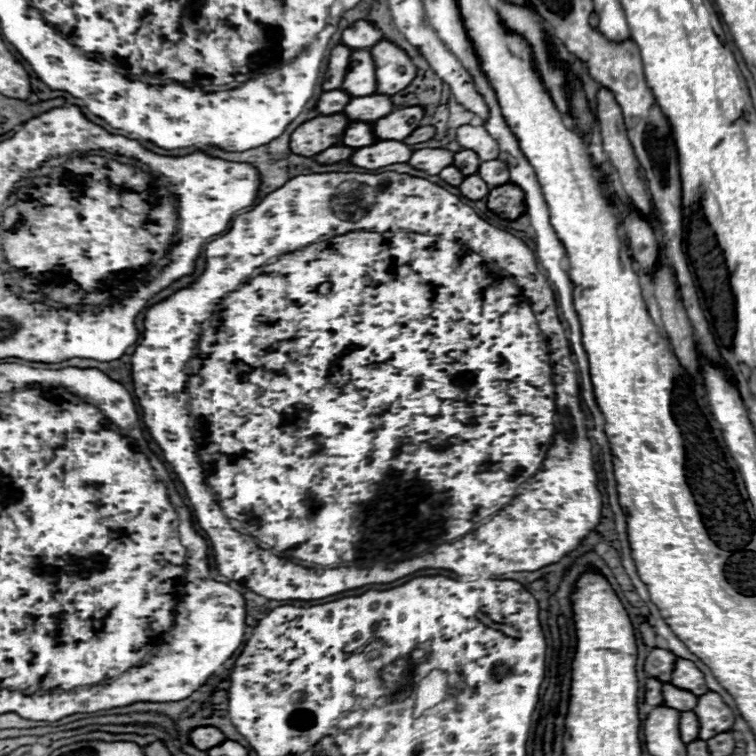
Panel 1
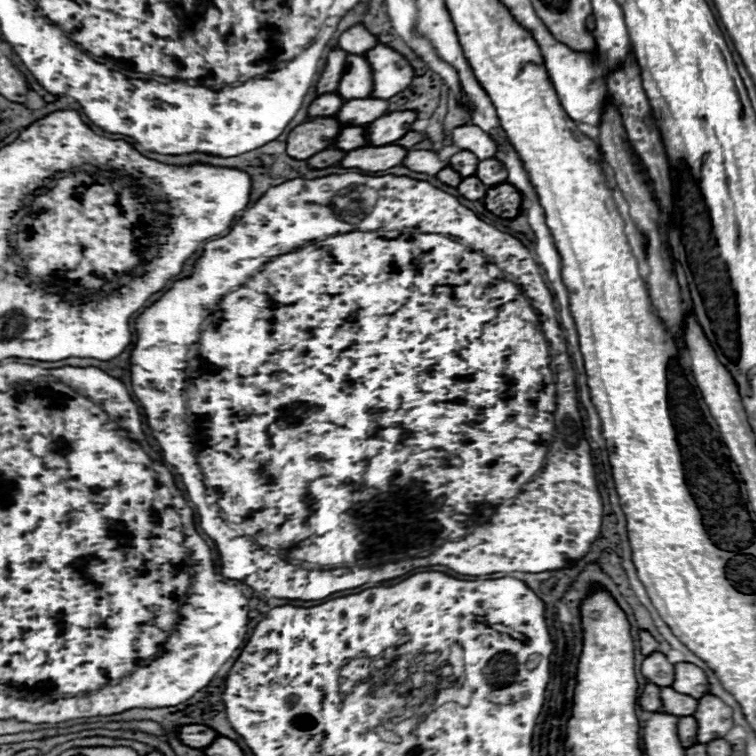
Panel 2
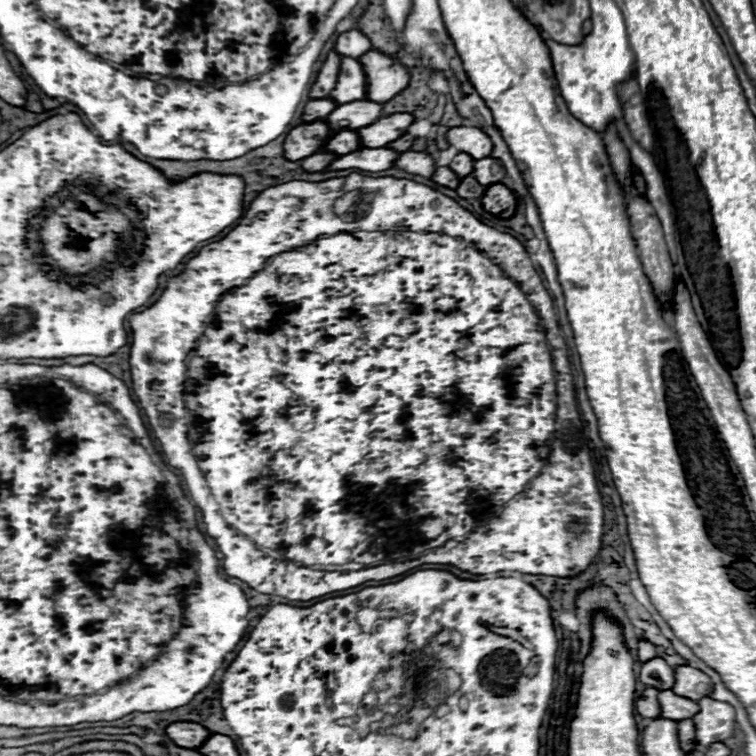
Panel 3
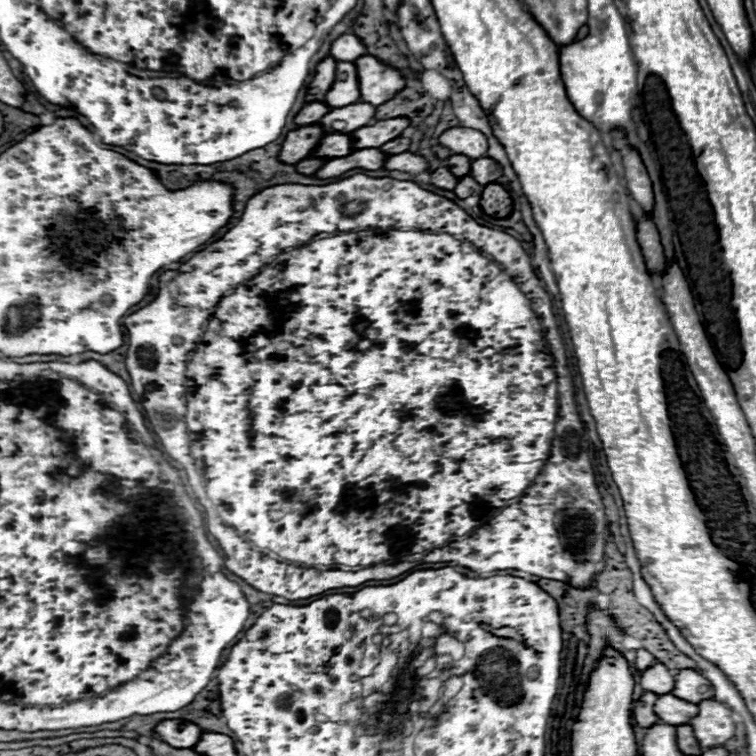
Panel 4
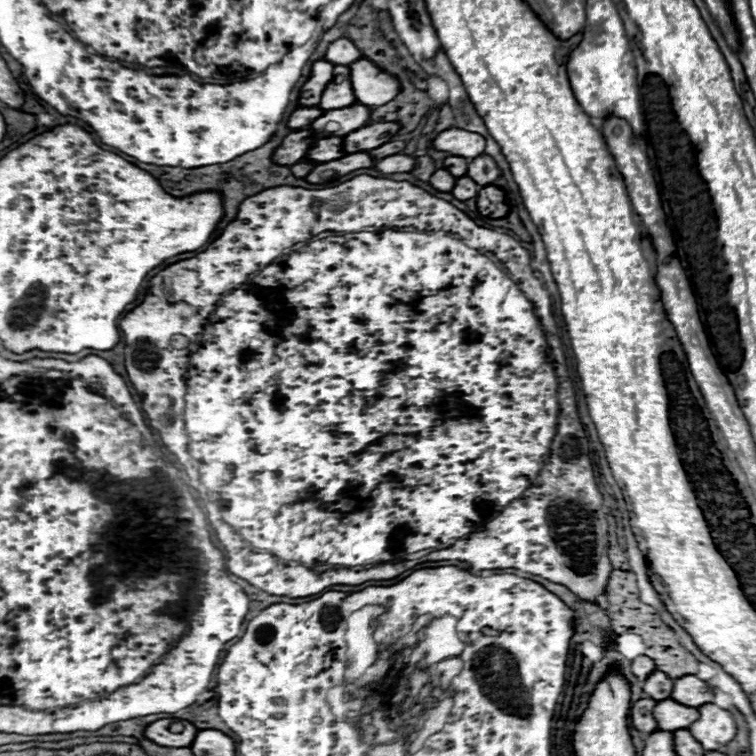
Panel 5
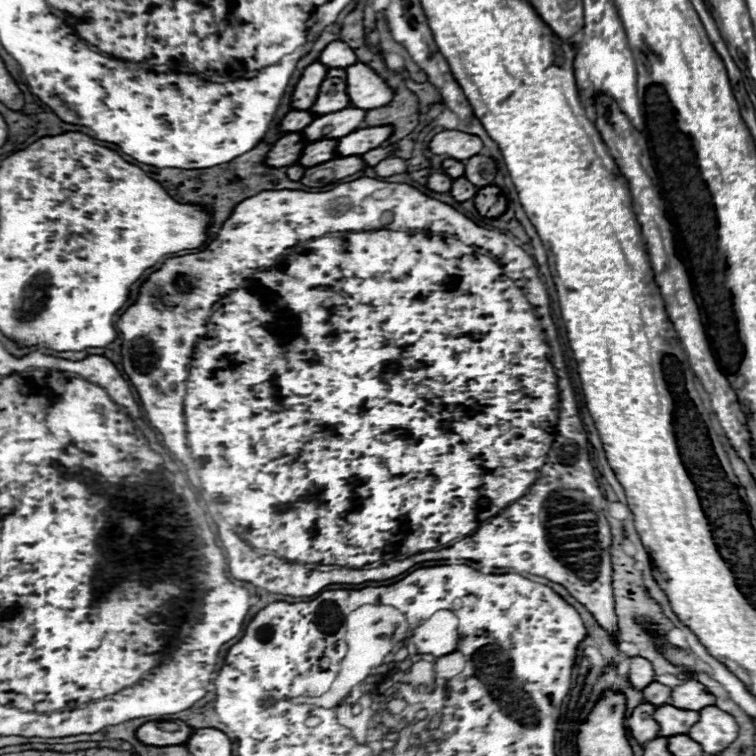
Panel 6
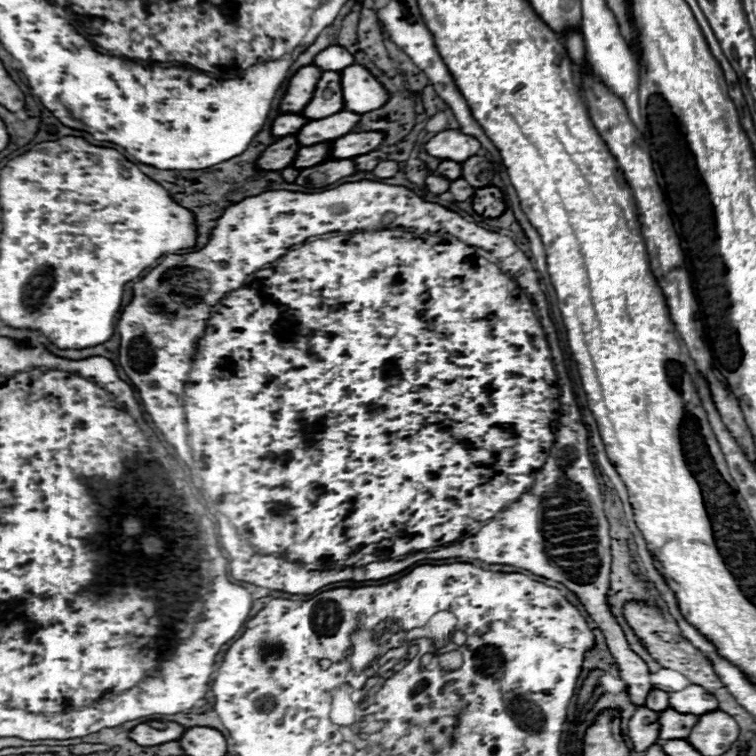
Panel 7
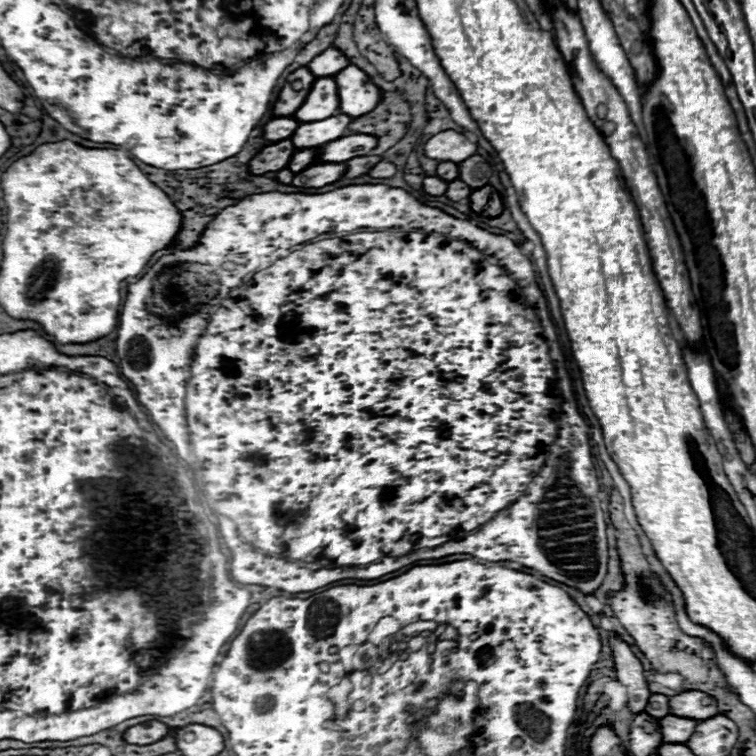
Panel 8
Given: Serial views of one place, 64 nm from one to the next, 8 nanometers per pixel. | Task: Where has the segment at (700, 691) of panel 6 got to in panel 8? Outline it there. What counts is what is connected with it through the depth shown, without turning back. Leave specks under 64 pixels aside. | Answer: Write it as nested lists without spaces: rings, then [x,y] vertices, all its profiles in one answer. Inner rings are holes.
[[[686,690],[670,698],[670,712],[674,716],[688,716],[694,720],[706,720],[718,714],[718,704],[712,696],[700,690]]]

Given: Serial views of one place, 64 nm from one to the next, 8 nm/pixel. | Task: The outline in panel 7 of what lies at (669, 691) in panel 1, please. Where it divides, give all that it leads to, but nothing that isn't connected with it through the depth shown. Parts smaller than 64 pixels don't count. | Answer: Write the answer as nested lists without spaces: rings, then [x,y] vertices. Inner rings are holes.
[[[666,708],[658,714],[660,722],[660,740],[674,740],[674,738],[688,738],[690,730],[698,722],[698,716],[694,714],[682,714],[674,712],[674,708]]]

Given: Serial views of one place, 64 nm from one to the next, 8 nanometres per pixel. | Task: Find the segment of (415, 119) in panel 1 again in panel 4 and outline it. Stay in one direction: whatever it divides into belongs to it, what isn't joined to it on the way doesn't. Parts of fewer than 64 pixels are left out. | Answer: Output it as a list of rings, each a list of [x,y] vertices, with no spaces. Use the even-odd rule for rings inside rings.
[[[406,116],[390,118],[390,120],[380,120],[372,124],[370,128],[358,128],[354,134],[354,150],[362,148],[380,148],[382,144],[398,138],[406,128],[410,126],[410,120]]]

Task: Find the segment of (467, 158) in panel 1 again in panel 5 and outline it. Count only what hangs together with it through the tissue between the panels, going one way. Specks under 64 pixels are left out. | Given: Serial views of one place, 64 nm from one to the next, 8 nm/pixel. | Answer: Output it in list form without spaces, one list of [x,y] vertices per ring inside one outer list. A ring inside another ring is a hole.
[[[448,156],[448,158],[444,160],[444,166],[446,166],[446,170],[448,170],[454,178],[466,176],[466,172],[468,172],[468,160],[462,158],[462,156]]]

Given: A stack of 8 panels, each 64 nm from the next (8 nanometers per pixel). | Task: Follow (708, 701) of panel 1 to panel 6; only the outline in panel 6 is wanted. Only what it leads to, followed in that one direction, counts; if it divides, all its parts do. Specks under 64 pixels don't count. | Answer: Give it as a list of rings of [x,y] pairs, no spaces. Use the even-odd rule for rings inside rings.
[[[718,706],[702,708],[698,724],[690,728],[688,736],[696,740],[706,754],[718,754],[728,748],[738,736],[738,724],[734,716],[726,714]]]

